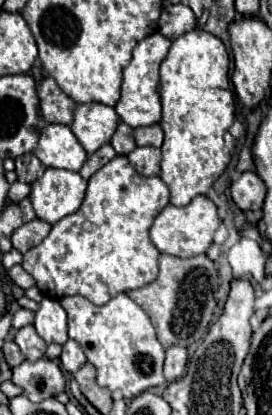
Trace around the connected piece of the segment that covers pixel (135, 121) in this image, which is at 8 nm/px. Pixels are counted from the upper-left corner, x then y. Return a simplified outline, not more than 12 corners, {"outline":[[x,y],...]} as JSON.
{"outline":[[140,40],[124,68],[120,120],[132,128],[162,120],[158,68],[170,40]]}

